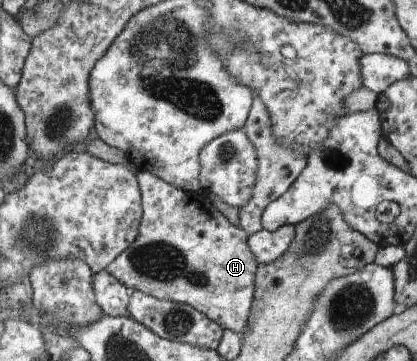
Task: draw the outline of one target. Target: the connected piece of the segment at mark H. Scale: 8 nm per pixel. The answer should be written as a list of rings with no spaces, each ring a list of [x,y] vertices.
[[[141,166],[138,167],[138,177],[144,210],[139,237],[106,270],[127,288],[159,300],[189,304],[212,321],[218,322],[225,331],[231,329],[242,335],[254,308],[259,266],[258,258],[250,247],[250,235],[245,229],[229,223],[229,219],[215,208],[205,193],[187,192],[170,185]]]

